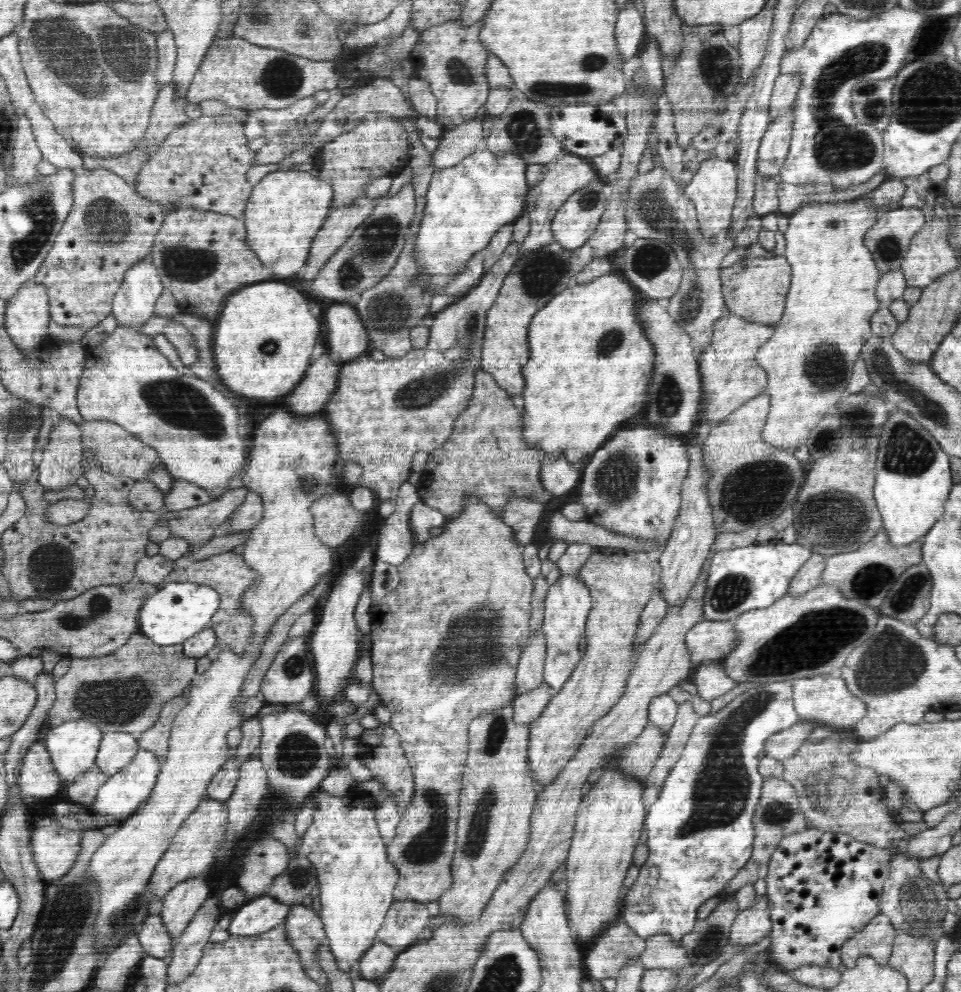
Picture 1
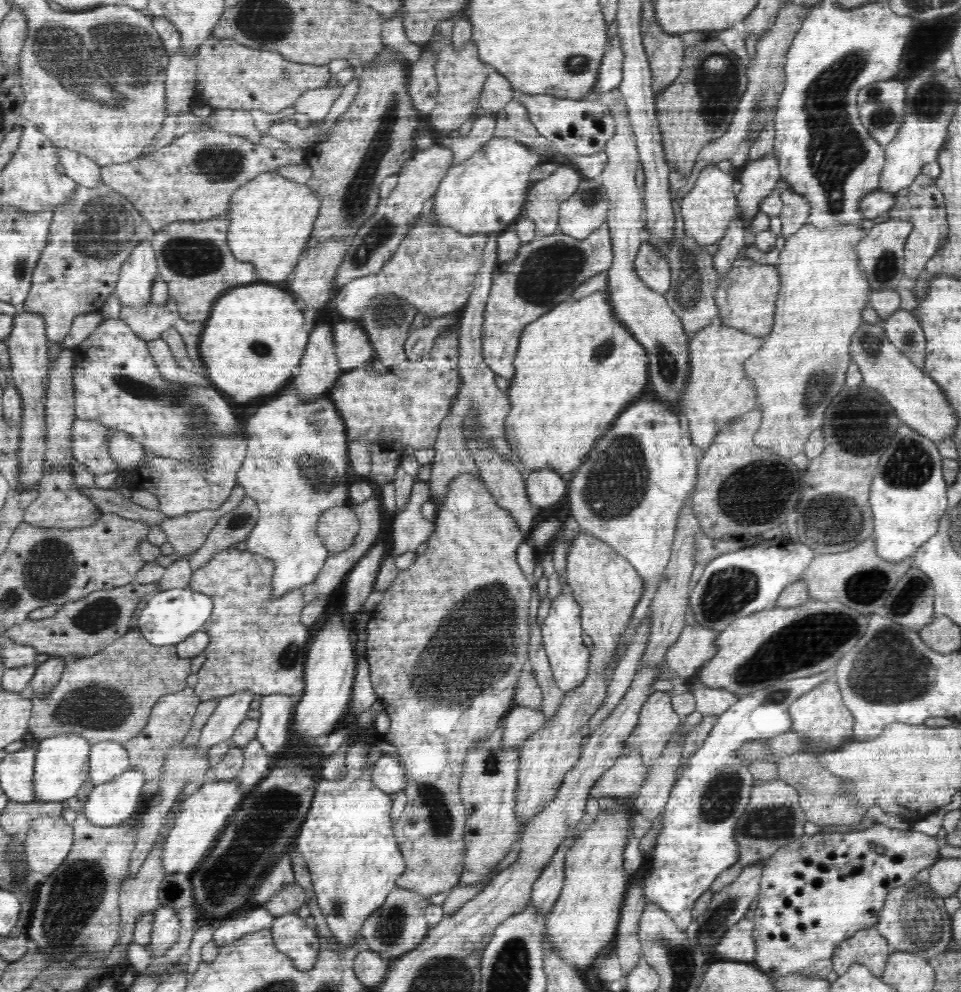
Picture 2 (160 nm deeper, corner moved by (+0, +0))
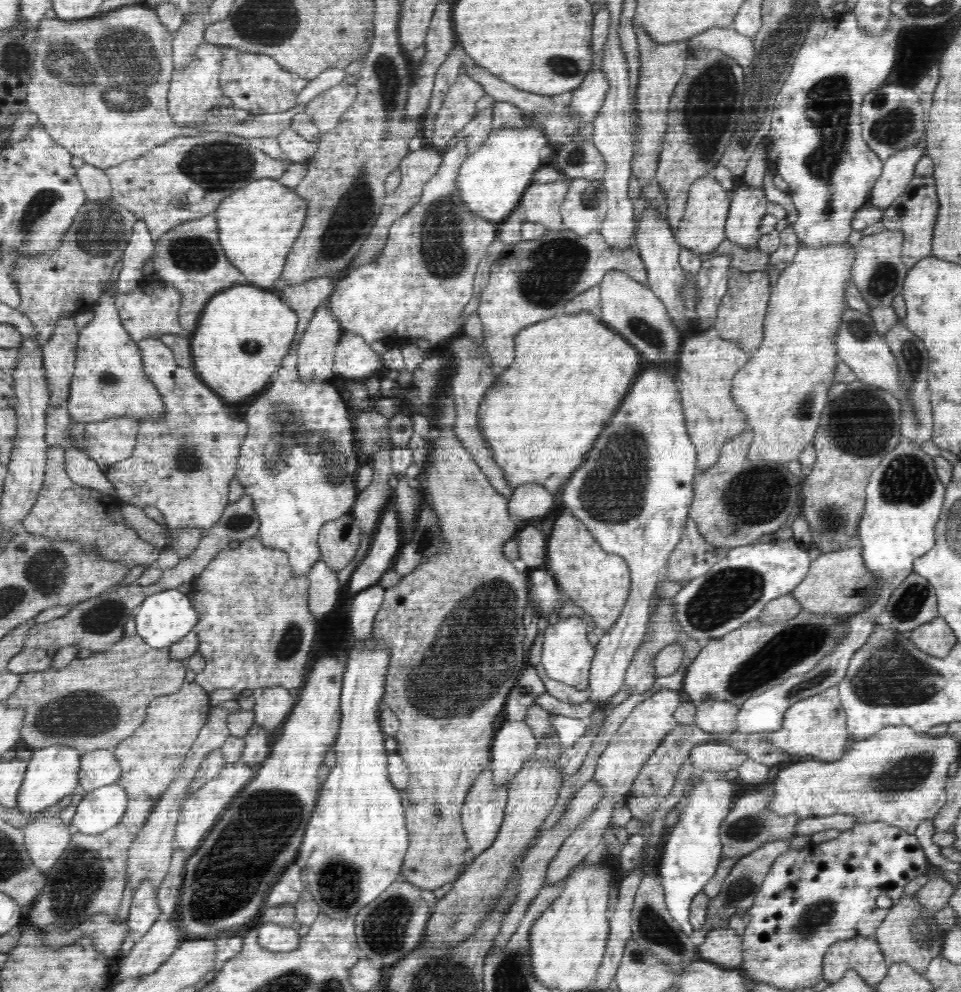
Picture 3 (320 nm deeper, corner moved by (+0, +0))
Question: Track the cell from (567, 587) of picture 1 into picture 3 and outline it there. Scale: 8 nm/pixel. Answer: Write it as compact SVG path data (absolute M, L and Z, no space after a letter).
M579 615L560 617L555 625L546 628L541 664L548 677L580 691L589 688L589 673L595 648L590 645L588 634L587 623Z

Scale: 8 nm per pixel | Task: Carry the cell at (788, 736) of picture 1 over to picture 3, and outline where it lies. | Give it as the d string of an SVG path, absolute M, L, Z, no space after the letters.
M707 741L695 746L689 754L689 761L697 773L706 770L727 771L734 774L746 760L747 754L724 742Z

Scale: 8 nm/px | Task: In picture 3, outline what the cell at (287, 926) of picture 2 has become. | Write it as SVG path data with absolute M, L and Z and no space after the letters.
M260 923L258 929L258 944L270 952L290 952L296 950L301 938L298 930L290 926L278 926L274 923Z

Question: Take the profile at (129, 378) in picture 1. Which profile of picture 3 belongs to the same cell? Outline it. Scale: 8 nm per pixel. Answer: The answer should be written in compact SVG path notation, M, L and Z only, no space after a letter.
M114 284L104 286L103 296L93 309L92 320L79 330L77 357L67 406L75 422L97 423L120 417L159 419L164 412L162 394L143 370L138 343L123 327L115 304Z

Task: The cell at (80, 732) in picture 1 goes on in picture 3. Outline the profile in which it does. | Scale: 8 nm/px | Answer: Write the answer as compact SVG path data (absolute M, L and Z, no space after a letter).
M48 746L34 750L28 763L23 785L20 785L17 809L22 814L39 814L57 804L64 796L72 795L79 786L78 771L82 752L69 746Z

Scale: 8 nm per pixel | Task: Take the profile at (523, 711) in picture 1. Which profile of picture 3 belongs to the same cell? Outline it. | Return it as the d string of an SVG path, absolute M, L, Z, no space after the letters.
M524 720L502 721L492 742L492 770L496 786L508 782L521 769L524 762L536 754L539 742Z

